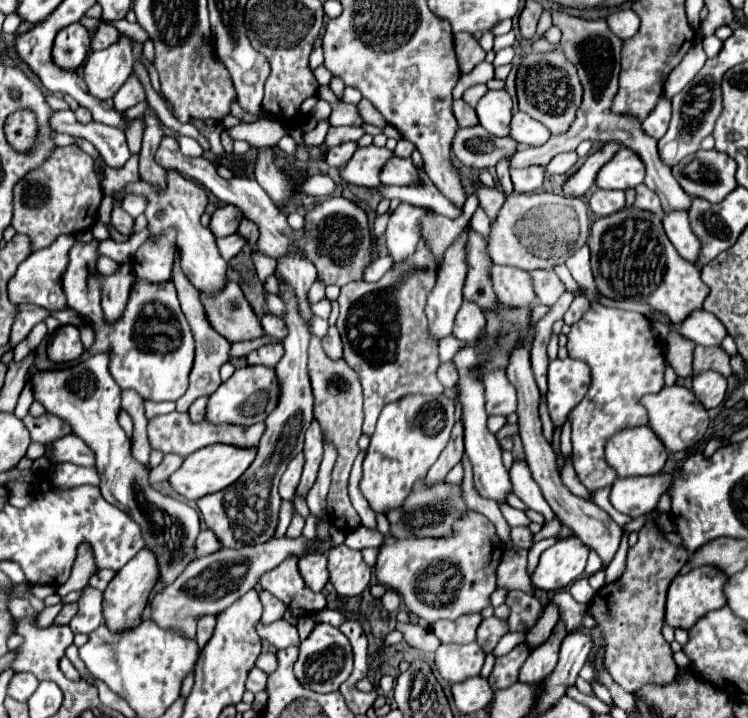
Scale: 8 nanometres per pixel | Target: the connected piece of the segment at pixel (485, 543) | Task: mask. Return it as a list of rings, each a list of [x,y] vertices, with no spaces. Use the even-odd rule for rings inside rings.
[[[470,510],[468,516],[464,516],[464,520],[456,524],[456,534],[444,540],[436,538],[396,540],[388,536],[384,546],[380,548],[374,572],[380,584],[396,590],[404,598],[402,602],[410,614],[426,620],[428,624],[434,624],[438,620],[456,620],[458,616],[468,612],[482,612],[486,606],[490,606],[490,594],[496,590],[496,568],[502,562],[504,550],[506,544],[498,538],[494,524],[486,516]]]

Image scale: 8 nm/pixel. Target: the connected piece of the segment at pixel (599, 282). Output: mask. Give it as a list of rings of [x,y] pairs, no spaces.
[[[630,206],[606,218],[598,218],[592,224],[588,246],[592,254],[592,274],[600,294],[616,300],[650,304],[668,314],[674,324],[696,308],[702,308],[702,302],[710,292],[702,282],[696,264],[684,260],[668,240],[662,218],[648,210]]]

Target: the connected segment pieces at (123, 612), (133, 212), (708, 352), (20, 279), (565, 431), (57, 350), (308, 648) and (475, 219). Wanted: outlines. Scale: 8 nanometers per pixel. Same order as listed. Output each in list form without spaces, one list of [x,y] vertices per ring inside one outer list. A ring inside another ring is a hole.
[[[144,548],[140,550],[140,556],[136,556],[136,560],[130,560],[120,572],[116,572],[112,582],[104,590],[102,614],[104,614],[104,624],[108,626],[108,630],[114,634],[120,634],[130,628],[136,628],[142,620],[142,612],[146,608],[148,596],[154,586],[156,586],[156,558],[152,556],[152,552]]]
[[[128,194],[122,202],[124,202],[122,208],[124,208],[130,216],[134,216],[134,218],[138,218],[138,216],[146,210],[146,206],[148,206],[146,196],[140,196],[140,194]]]
[[[696,346],[694,348],[694,372],[704,372],[710,368],[728,378],[732,374],[730,356],[726,354],[726,350],[722,346],[716,346],[716,348]]]
[[[58,236],[48,248],[42,248],[30,254],[16,270],[12,280],[8,282],[8,298],[12,304],[36,304],[46,310],[66,310],[66,296],[62,290],[62,276],[68,266],[68,252],[76,244],[74,236]],[[52,292],[54,292],[54,306],[52,306]]]
[[[568,422],[562,426],[562,436],[560,436],[560,452],[562,452],[564,460],[572,454],[572,442],[570,442],[570,428],[568,428]]]
[[[62,326],[48,340],[46,354],[56,364],[72,362],[72,360],[80,358],[82,352],[84,352],[84,346],[80,342],[80,334],[78,334],[76,326]]]
[[[316,624],[312,634],[300,644],[300,656],[294,664],[296,678],[310,690],[328,694],[336,692],[344,680],[352,674],[352,646],[348,638],[330,624]]]
[[[476,210],[474,216],[472,216],[472,220],[470,220],[470,226],[486,240],[486,246],[488,246],[488,232],[490,232],[490,220],[488,220],[488,216],[484,216],[484,212]]]

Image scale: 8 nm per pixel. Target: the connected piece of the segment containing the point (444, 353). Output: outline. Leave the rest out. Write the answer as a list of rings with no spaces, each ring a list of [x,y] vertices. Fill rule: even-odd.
[[[445,337],[439,342],[439,357],[442,363],[450,361],[454,354],[468,343],[458,340],[456,337]]]

